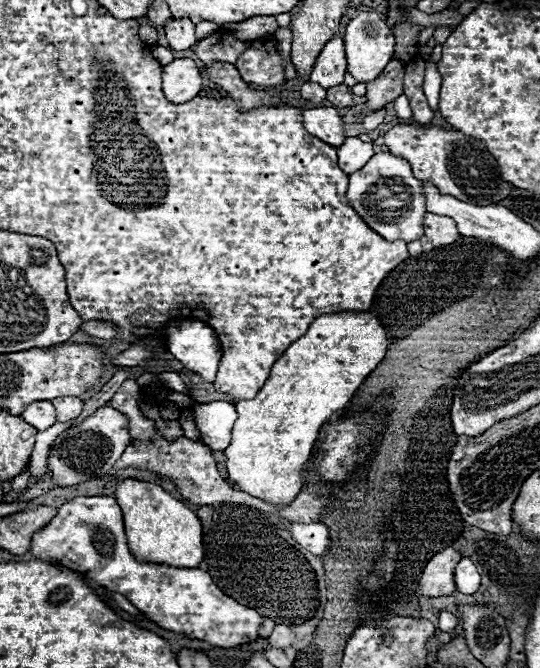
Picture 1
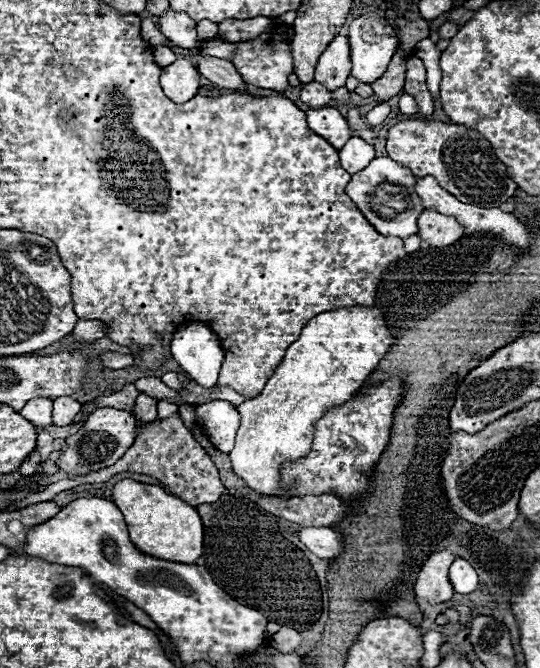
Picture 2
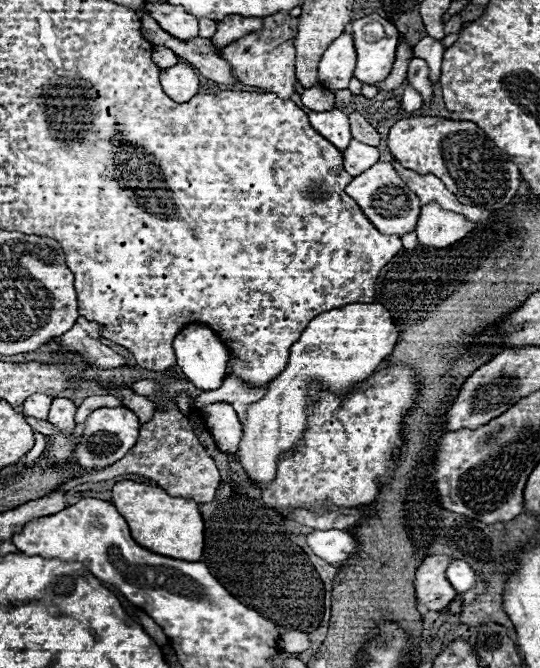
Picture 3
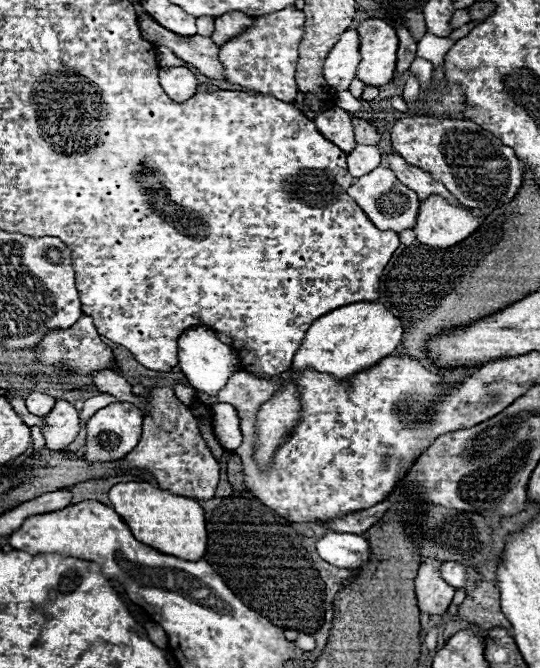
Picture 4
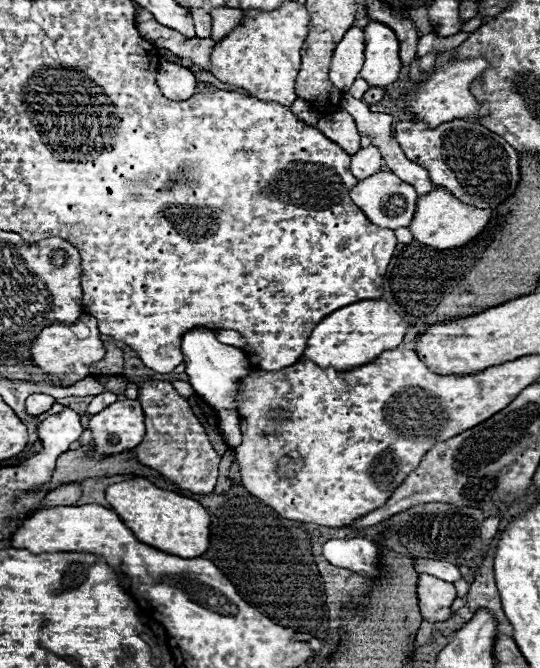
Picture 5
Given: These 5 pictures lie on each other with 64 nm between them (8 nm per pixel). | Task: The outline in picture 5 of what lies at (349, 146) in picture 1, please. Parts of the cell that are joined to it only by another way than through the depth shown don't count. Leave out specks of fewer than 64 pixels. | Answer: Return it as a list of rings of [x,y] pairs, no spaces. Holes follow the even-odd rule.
[[[368,146],[368,148],[360,148],[356,154],[350,156],[350,172],[362,180],[366,176],[372,176],[374,172],[378,172],[382,166],[382,156],[378,152],[378,148]]]

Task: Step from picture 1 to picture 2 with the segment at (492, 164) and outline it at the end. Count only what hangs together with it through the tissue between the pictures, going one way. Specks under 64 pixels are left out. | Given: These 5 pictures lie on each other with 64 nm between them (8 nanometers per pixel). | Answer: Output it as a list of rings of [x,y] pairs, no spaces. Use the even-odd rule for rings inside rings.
[[[408,118],[388,130],[386,150],[390,158],[406,164],[416,178],[434,176],[446,192],[454,194],[464,204],[482,204],[482,208],[504,204],[514,192],[516,182],[508,176],[506,166],[494,156],[486,138],[460,124],[444,124],[440,120]]]

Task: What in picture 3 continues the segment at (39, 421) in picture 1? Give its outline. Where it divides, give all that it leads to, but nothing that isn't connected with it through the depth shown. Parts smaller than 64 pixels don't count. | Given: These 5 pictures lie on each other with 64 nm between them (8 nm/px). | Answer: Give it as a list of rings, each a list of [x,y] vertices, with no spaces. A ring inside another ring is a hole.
[[[34,394],[34,396],[30,396],[30,400],[26,400],[22,404],[22,410],[24,410],[26,416],[38,418],[38,420],[46,420],[48,412],[50,412],[50,404],[52,404],[52,396]]]

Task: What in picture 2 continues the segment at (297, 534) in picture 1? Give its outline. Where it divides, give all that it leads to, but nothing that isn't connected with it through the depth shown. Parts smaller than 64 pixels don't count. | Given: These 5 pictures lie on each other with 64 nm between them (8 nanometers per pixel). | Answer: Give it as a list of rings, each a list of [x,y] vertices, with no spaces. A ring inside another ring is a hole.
[[[328,526],[300,528],[298,538],[306,544],[310,552],[314,552],[318,558],[324,558],[324,560],[332,560],[344,550],[342,536]]]

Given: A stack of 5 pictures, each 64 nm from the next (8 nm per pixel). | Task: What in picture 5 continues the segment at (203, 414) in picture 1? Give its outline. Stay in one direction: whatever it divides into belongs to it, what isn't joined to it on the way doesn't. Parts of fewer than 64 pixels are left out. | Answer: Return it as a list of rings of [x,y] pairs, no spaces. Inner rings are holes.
[[[220,410],[220,434],[224,438],[224,442],[230,448],[236,448],[242,442],[242,434],[240,434],[240,424],[238,424],[238,412],[234,410]]]

